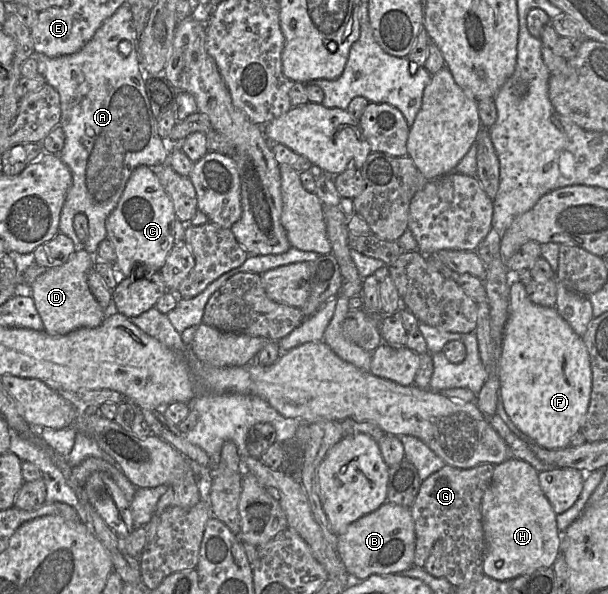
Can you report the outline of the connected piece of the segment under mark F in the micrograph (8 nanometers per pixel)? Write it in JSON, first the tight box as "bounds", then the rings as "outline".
{"bounds":[500,281,592,448],"outline":[[[513,281],[500,360],[500,395],[504,409],[513,423],[543,448],[565,448],[584,424],[591,392],[592,369],[582,337],[572,330],[556,308],[534,304],[527,296],[526,286],[519,281]]]}

